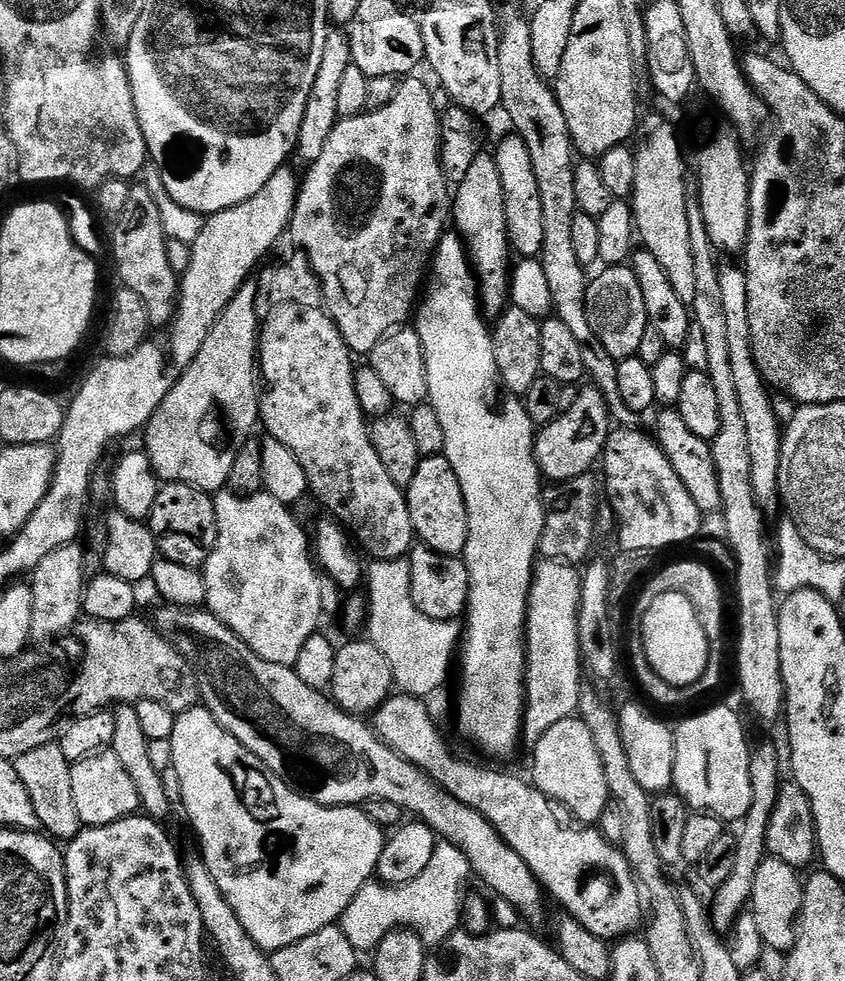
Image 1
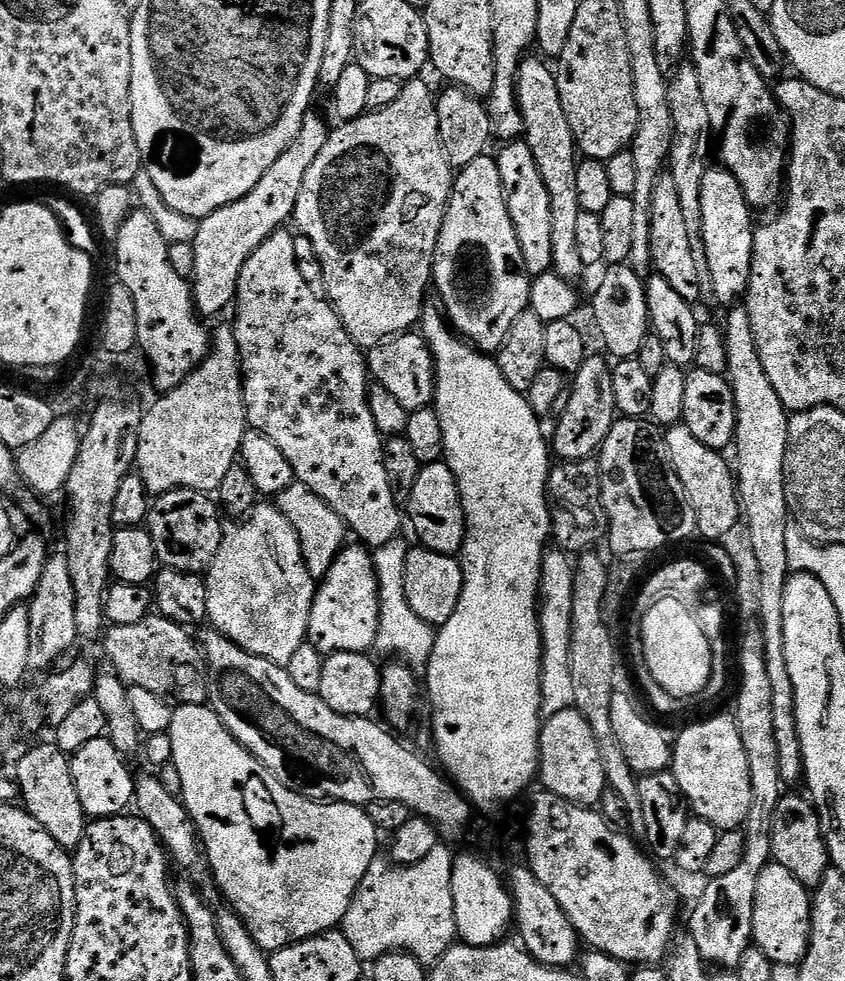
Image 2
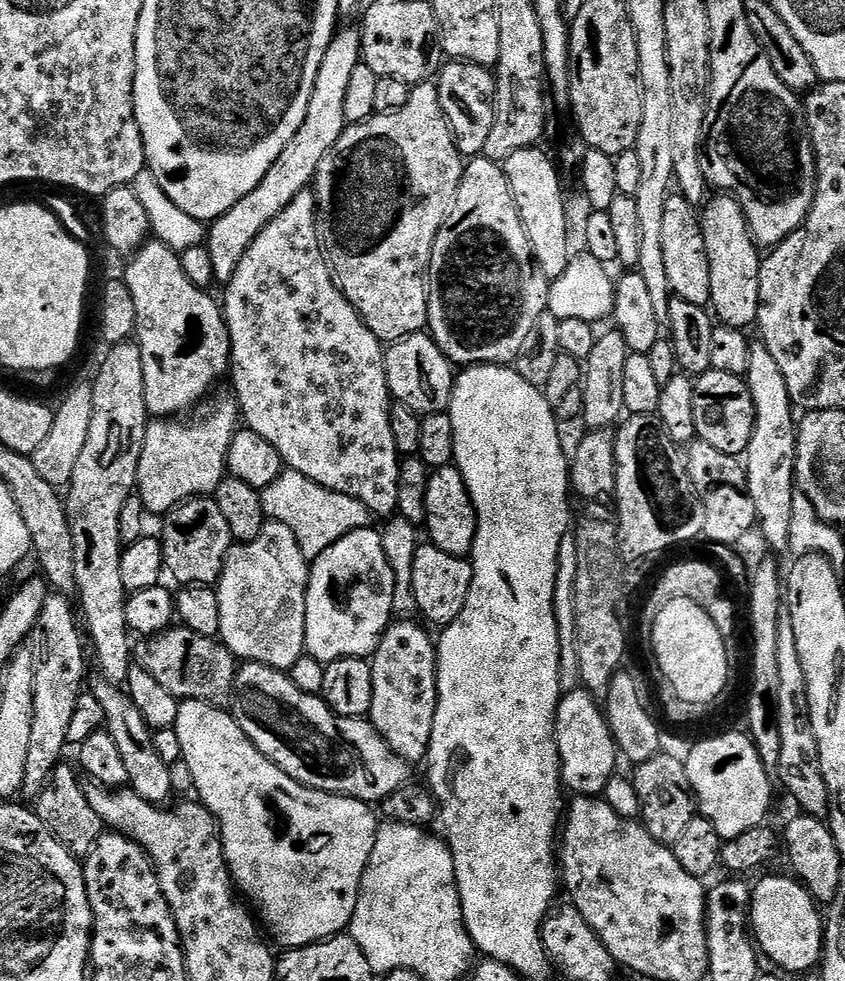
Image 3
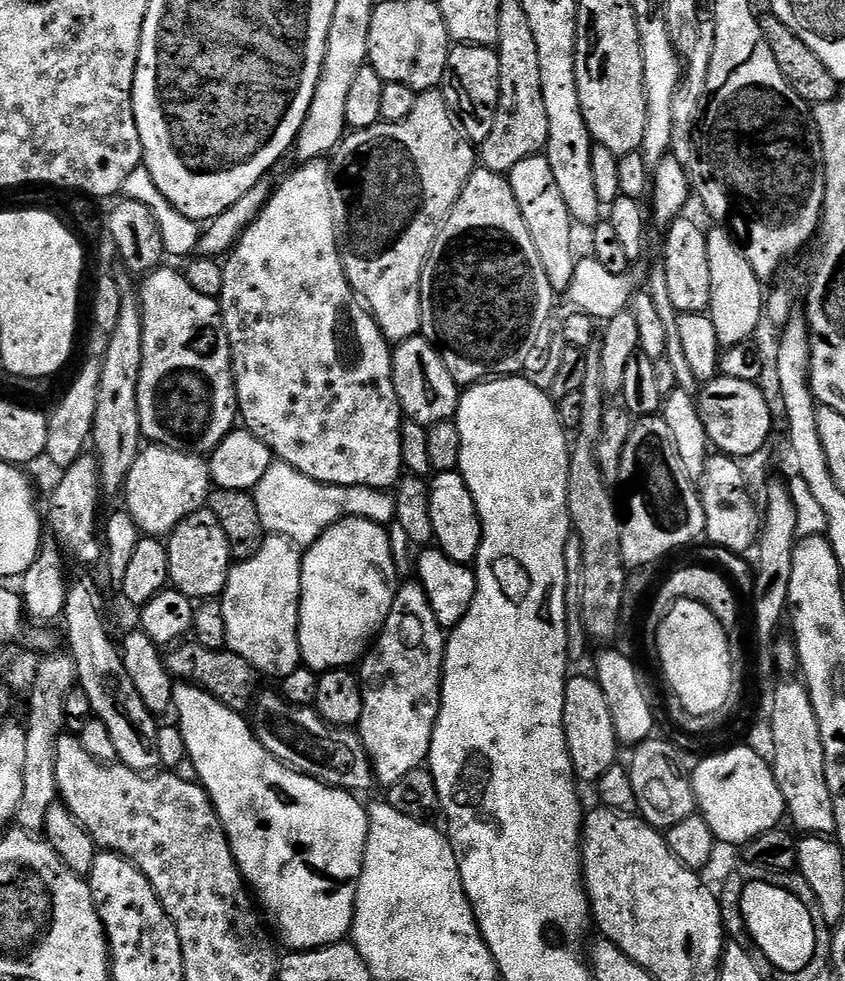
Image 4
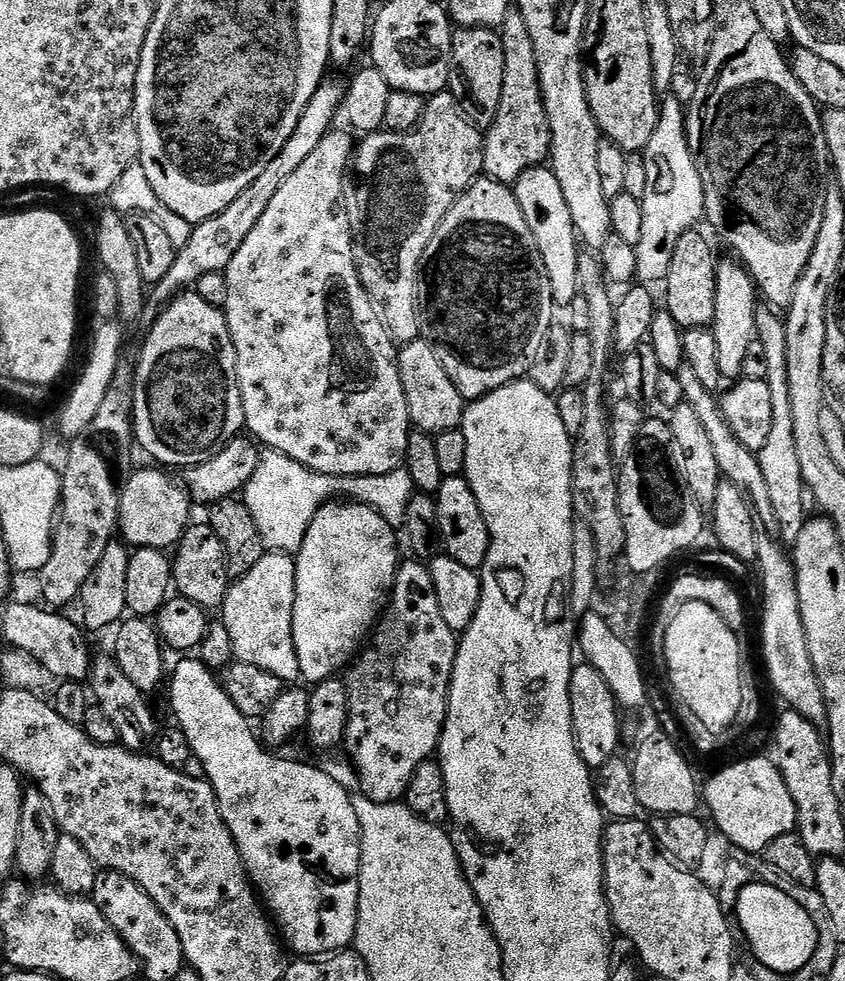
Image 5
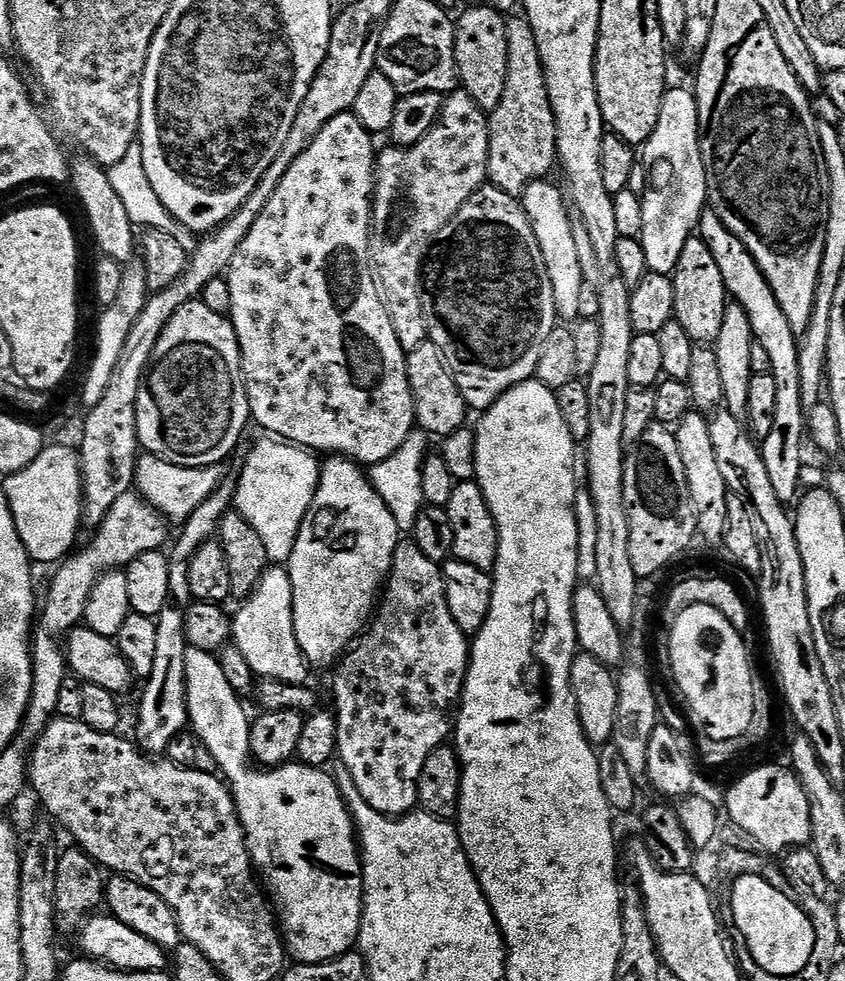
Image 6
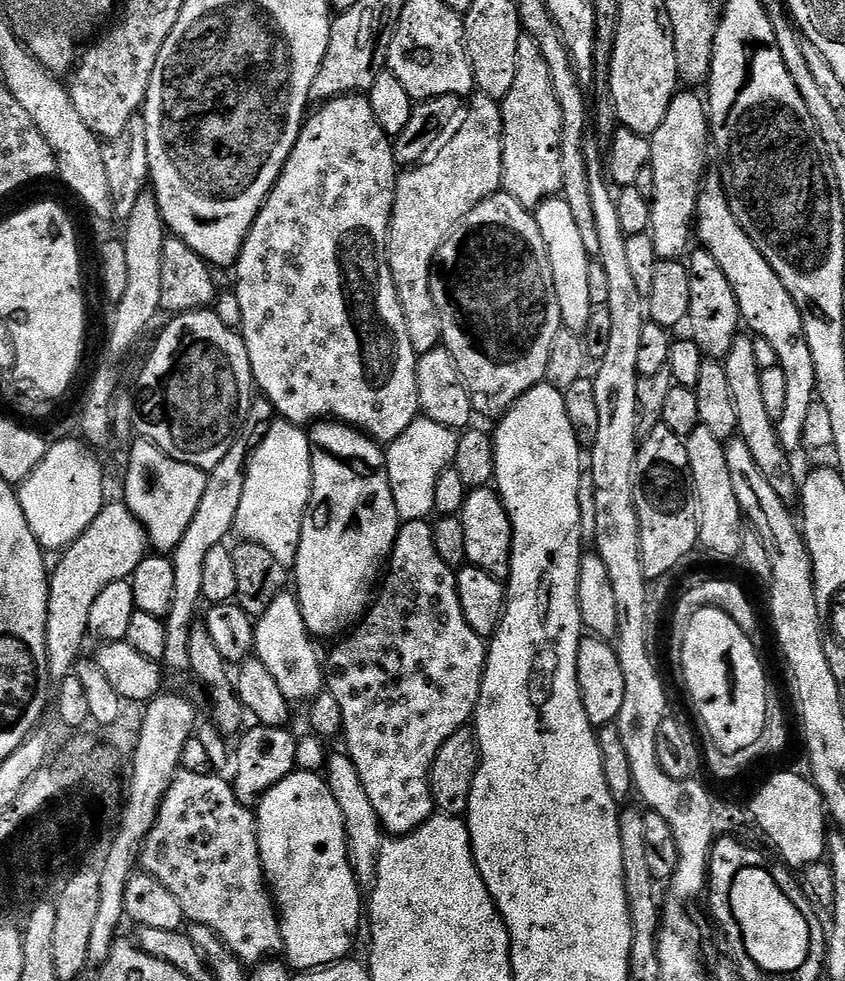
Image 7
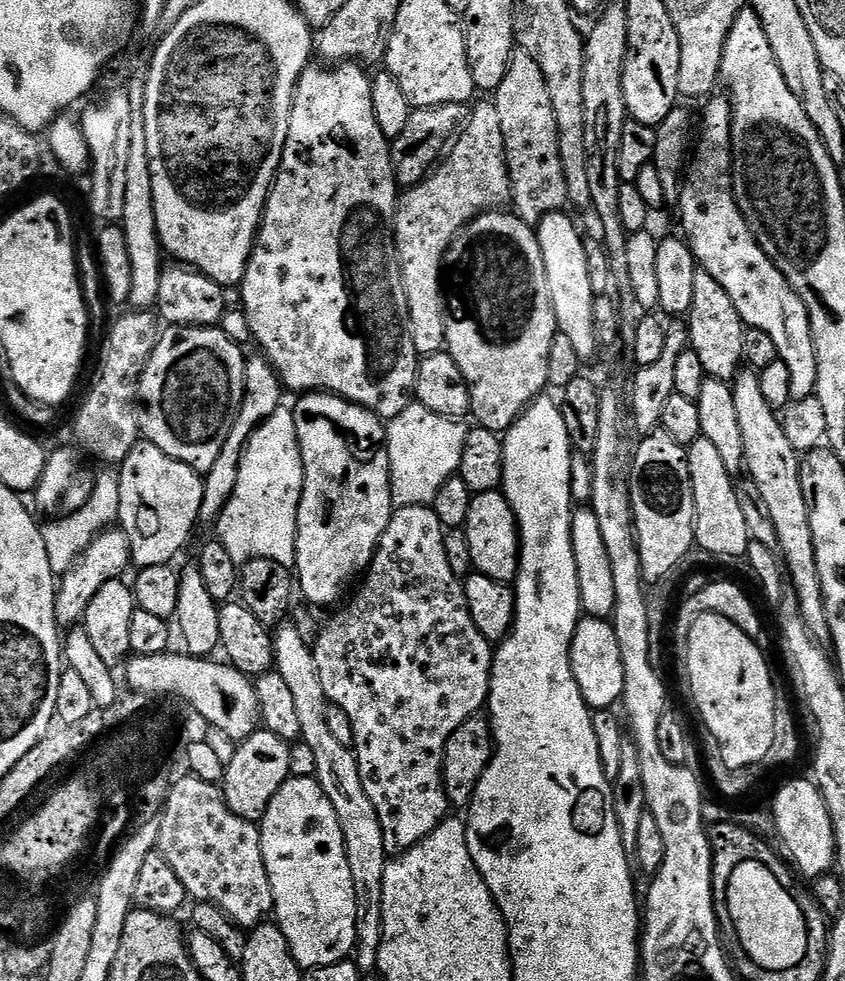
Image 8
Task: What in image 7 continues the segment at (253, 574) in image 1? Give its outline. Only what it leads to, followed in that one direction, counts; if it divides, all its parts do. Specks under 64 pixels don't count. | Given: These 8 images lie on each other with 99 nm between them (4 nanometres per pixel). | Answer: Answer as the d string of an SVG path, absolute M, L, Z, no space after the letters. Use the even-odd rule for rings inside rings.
M291 591L277 593L265 612L254 624L254 656L255 659L270 670L274 682L278 682L278 690L288 701L315 699L326 688L326 672L322 667L322 656L316 653L313 637L308 635L308 628L300 613L300 604Z

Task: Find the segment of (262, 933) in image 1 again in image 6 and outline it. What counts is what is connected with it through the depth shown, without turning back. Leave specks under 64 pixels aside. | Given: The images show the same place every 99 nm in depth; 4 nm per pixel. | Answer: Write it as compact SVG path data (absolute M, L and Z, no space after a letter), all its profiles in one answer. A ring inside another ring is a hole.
M189 647L186 654L186 698L191 731L196 733L203 751L216 759L223 779L232 789L244 827L248 853L262 880L264 875L266 888L268 883L267 891L278 917L278 927L287 955L297 964L321 964L349 955L360 939L364 869L352 815L344 805L338 786L324 768L311 768L299 762L289 762L267 770L257 767L250 750L250 716L244 713L240 705L241 693L236 692L230 682L226 682L226 674L222 674L222 666L213 653Z

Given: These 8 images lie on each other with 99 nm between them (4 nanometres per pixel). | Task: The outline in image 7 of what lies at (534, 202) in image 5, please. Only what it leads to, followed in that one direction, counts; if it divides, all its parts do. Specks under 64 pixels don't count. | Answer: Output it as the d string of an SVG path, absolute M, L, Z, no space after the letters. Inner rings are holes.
M555 195L536 205L534 215L538 222L538 230L542 234L542 242L546 246L550 288L554 293L554 306L560 312L561 325L571 332L583 334L590 322L594 305L588 277L590 253L586 250L586 246L582 246L582 234L578 234L574 213L563 198Z

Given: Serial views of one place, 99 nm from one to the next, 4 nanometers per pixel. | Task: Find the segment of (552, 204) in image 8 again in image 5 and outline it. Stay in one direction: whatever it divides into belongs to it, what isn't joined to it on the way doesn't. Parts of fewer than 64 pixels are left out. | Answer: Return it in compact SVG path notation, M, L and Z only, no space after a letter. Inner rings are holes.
M518 10L507 12L504 25L498 31L506 54L506 78L502 78L502 102L498 114L484 132L483 175L499 184L512 186L517 178L526 174L526 170L541 167L549 159L552 135L544 109L544 95L540 92L534 42L530 42L530 30L526 30L522 14Z

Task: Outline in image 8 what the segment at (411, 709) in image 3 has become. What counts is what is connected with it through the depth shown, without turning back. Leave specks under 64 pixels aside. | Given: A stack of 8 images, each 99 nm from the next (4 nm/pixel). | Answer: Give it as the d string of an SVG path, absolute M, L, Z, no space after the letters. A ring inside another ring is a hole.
M419 504L409 508L396 508L392 513L392 520L386 526L382 538L372 556L372 563L363 573L364 585L360 593L353 598L352 604L345 606L341 612L336 612L328 620L328 625L320 632L316 644L314 640L314 655L318 666L318 678L322 682L322 690L326 694L329 705L346 712L346 718L353 728L354 751L358 770L362 774L362 790L366 790L366 798L370 798L374 810L378 814L378 822L382 822L384 845L389 853L399 854L413 848L422 842L449 815L450 805L448 796L444 792L444 751L446 742L466 718L477 715L488 703L488 688L492 685L492 657L493 645L474 626L474 618L468 609L468 600L464 596L464 586L461 577L450 570L450 558L446 558L444 538L446 529L441 524L438 514L431 507Z

